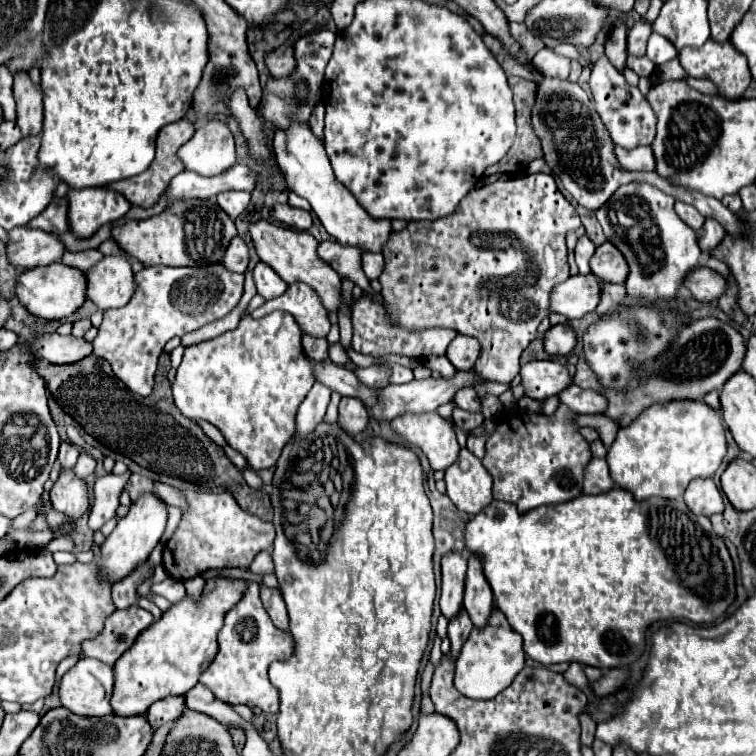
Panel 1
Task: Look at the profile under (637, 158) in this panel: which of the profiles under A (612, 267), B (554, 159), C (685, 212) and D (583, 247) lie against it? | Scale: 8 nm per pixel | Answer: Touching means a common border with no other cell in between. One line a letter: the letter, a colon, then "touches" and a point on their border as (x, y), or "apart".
A: apart
B: touches (625, 168)
C: apart
D: apart

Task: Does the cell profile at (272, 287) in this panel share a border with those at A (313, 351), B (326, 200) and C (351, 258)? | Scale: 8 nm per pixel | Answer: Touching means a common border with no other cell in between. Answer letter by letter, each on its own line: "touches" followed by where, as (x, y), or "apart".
A: apart
B: apart
C: apart

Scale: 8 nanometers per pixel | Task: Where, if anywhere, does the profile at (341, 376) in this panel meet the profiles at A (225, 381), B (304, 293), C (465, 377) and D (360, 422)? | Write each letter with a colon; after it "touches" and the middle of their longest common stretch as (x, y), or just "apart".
A: touches (313, 371)
B: apart
C: touches (375, 398)
D: touches (357, 398)

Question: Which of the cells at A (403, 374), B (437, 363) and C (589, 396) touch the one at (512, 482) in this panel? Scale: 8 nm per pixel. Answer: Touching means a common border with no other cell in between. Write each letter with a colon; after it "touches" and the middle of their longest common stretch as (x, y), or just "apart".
A: apart
B: apart
C: touches (569, 407)

